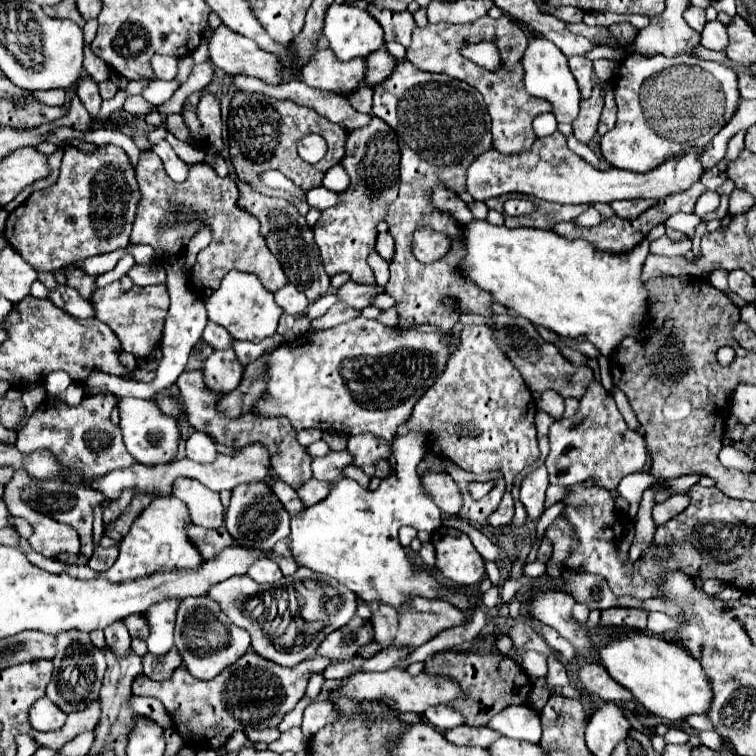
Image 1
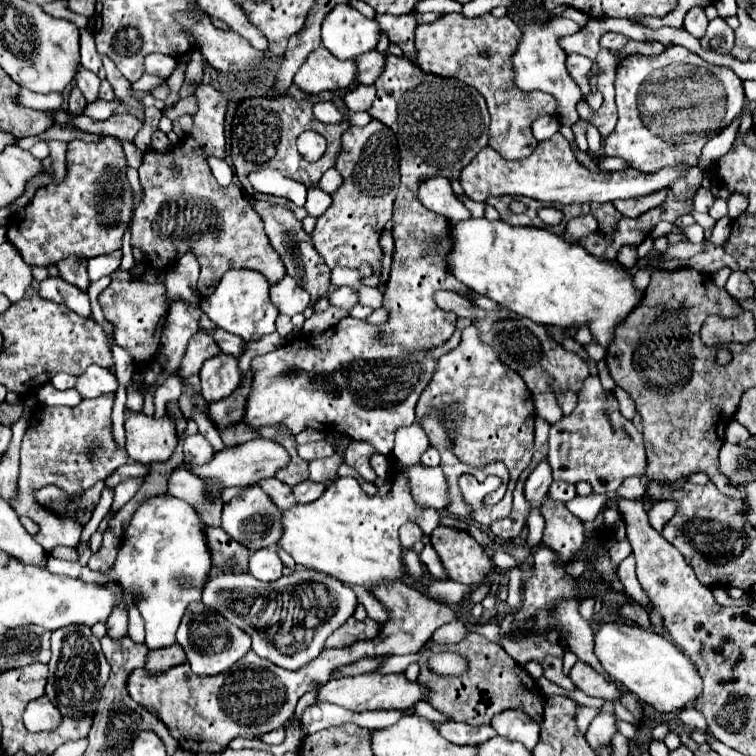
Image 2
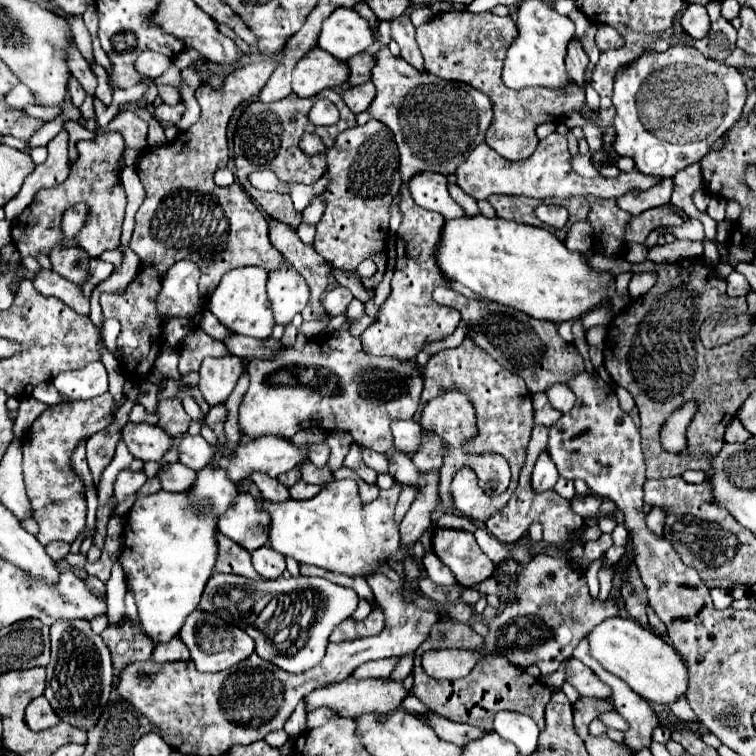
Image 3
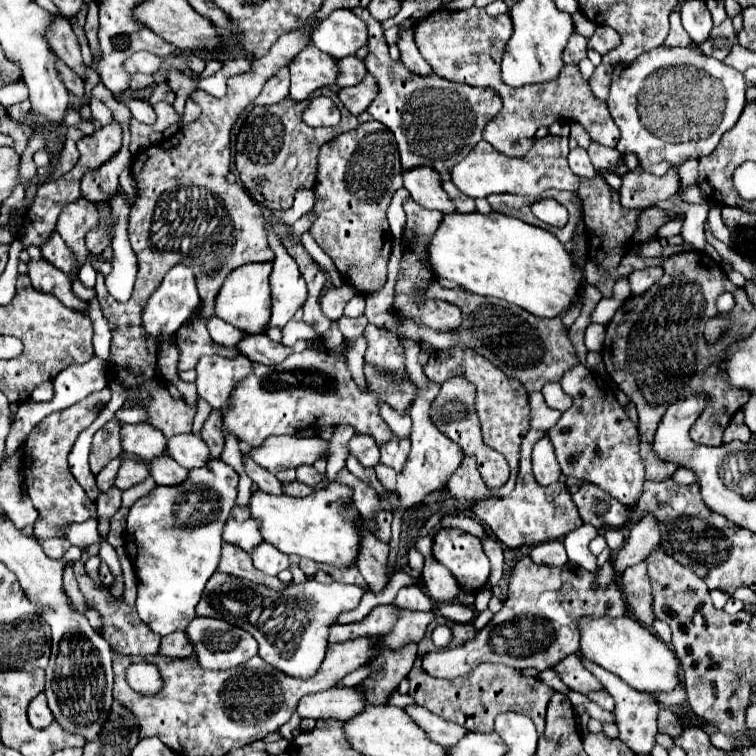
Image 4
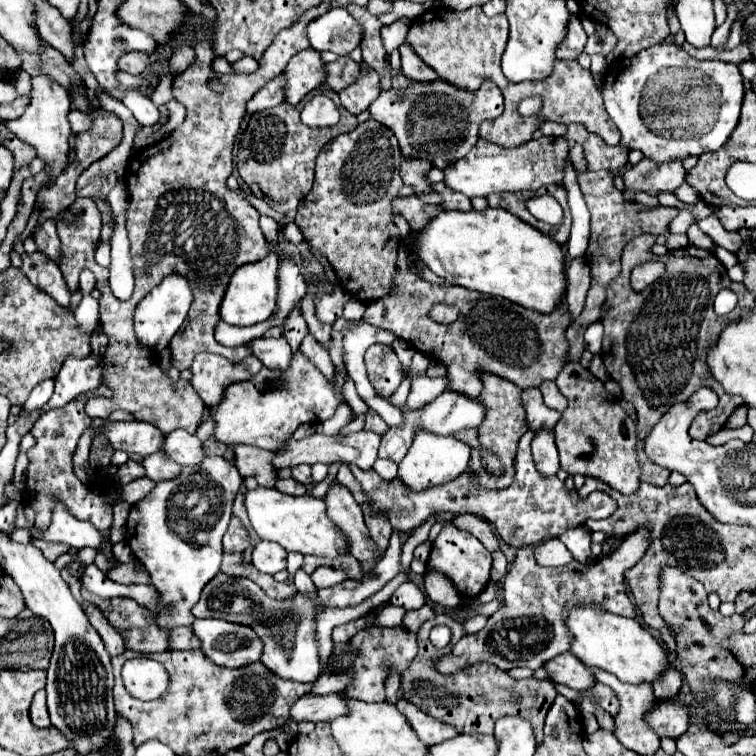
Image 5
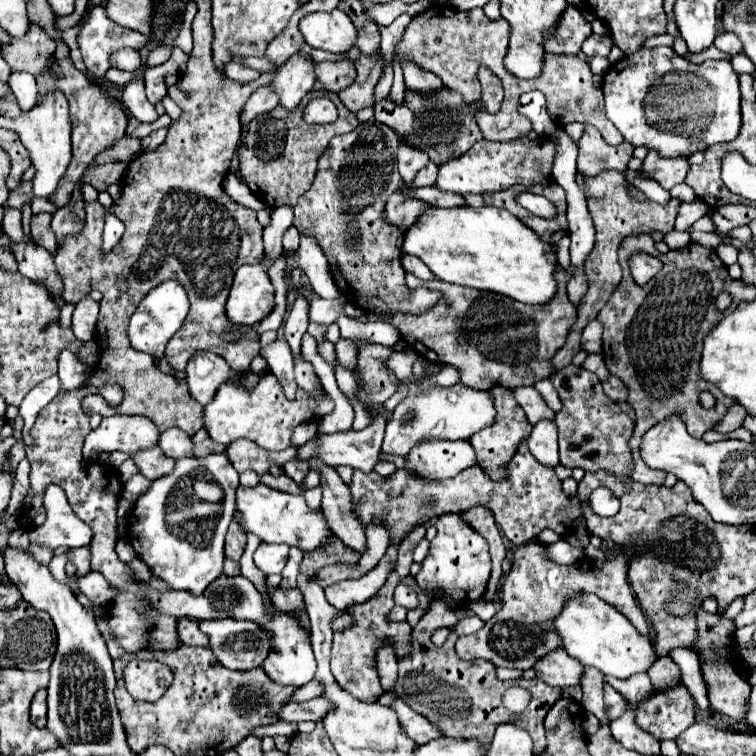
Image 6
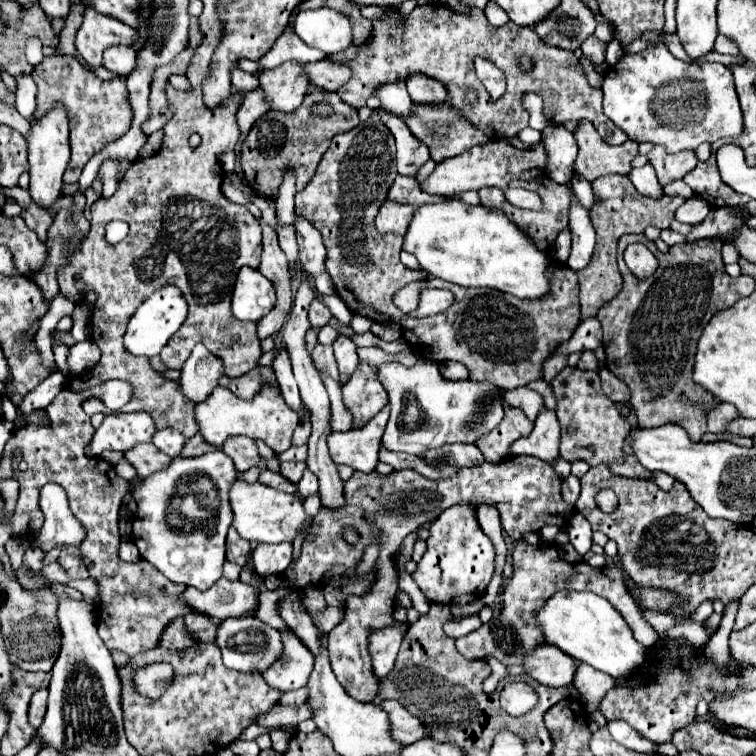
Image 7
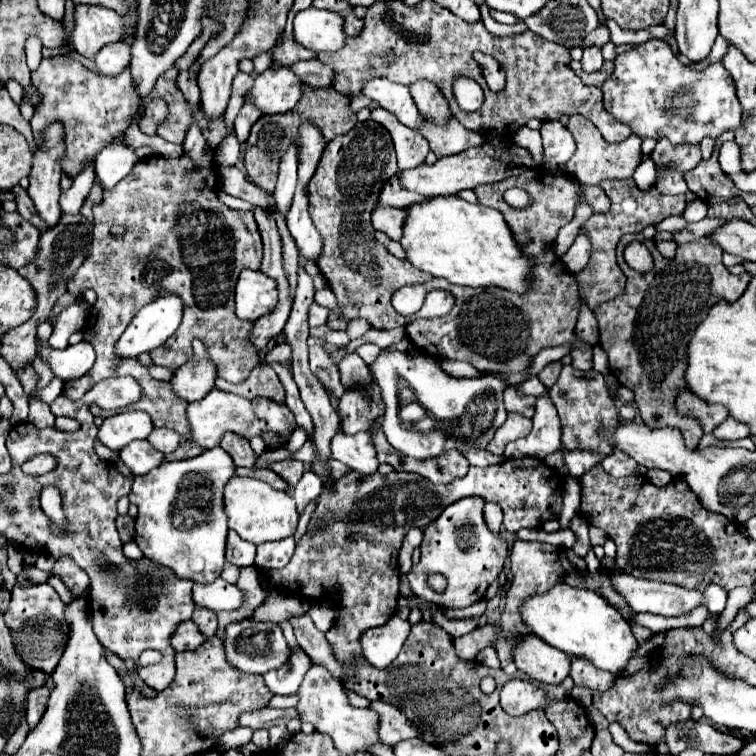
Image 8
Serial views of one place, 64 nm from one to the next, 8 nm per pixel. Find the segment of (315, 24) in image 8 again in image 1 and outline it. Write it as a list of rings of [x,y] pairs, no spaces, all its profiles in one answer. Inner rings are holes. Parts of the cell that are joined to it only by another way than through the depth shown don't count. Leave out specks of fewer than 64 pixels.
[[[332,4],[328,8],[324,36],[338,60],[364,58],[384,44],[382,26],[352,4]]]

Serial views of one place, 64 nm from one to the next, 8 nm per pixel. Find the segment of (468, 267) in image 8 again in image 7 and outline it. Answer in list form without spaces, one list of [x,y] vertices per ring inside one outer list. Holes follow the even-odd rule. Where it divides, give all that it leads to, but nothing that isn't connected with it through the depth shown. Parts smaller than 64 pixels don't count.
[[[458,198],[424,204],[412,216],[404,238],[404,250],[414,254],[428,274],[458,286],[496,288],[532,300],[548,292],[548,280],[544,278],[548,256],[498,208],[470,206]]]

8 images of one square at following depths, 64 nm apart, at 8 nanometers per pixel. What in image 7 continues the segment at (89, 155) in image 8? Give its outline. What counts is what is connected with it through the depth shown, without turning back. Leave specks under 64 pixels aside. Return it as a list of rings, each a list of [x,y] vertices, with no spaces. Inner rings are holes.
[[[48,56],[32,70],[32,80],[38,86],[38,106],[34,120],[40,120],[44,112],[50,112],[56,104],[64,104],[70,124],[70,148],[72,156],[64,172],[64,182],[76,182],[84,164],[106,148],[110,142],[124,136],[132,122],[132,106],[128,104],[126,76],[101,80],[74,56]]]

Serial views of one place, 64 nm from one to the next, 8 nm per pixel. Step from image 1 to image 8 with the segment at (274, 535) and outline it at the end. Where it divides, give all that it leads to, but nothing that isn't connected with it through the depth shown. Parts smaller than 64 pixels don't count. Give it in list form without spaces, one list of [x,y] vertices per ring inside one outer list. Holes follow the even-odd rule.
[[[230,530],[226,542],[226,562],[234,566],[254,566],[254,558],[256,558],[256,546],[248,544],[236,532]]]

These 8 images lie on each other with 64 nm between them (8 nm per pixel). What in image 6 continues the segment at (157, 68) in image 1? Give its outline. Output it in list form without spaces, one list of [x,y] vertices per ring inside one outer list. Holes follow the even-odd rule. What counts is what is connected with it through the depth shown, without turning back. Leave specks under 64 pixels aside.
[[[120,48],[110,56],[110,64],[112,64],[112,68],[134,72],[134,70],[138,70],[142,66],[142,58],[132,48]]]

